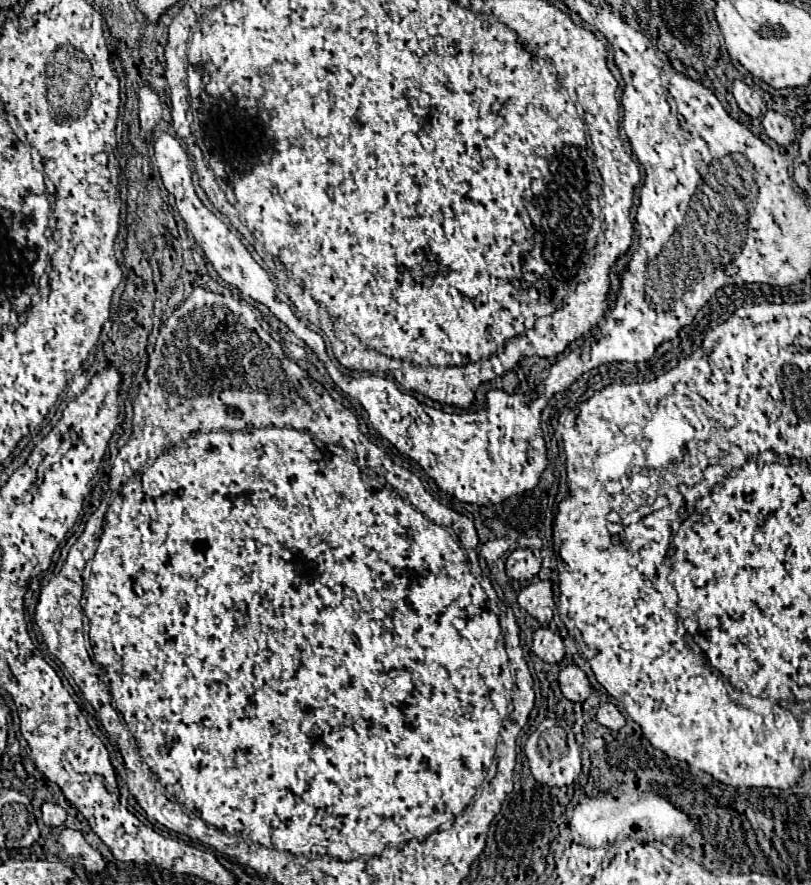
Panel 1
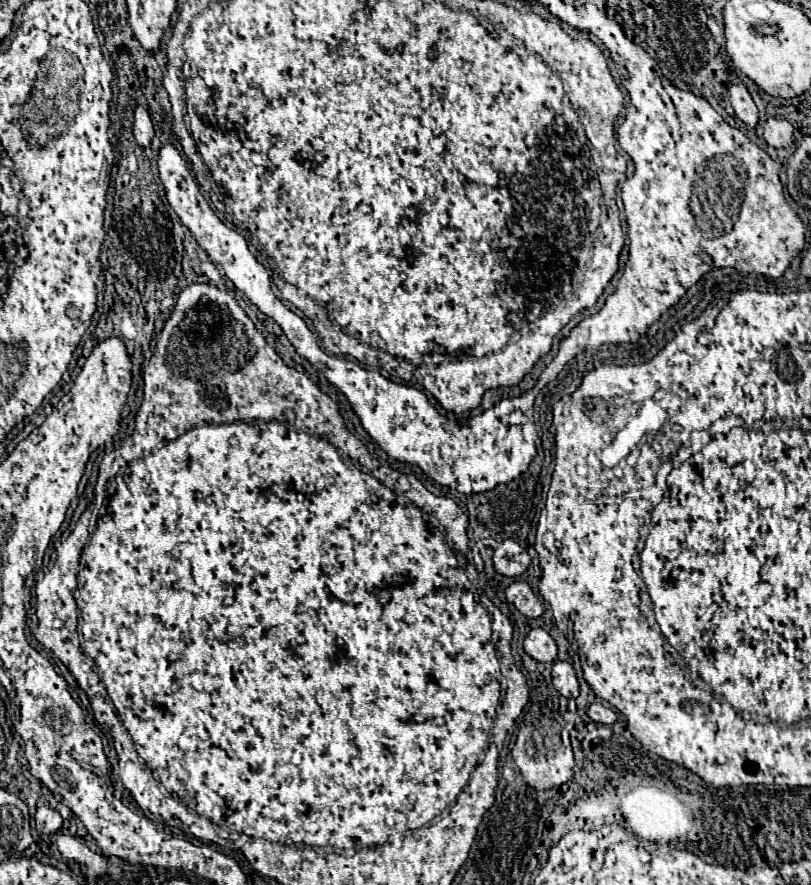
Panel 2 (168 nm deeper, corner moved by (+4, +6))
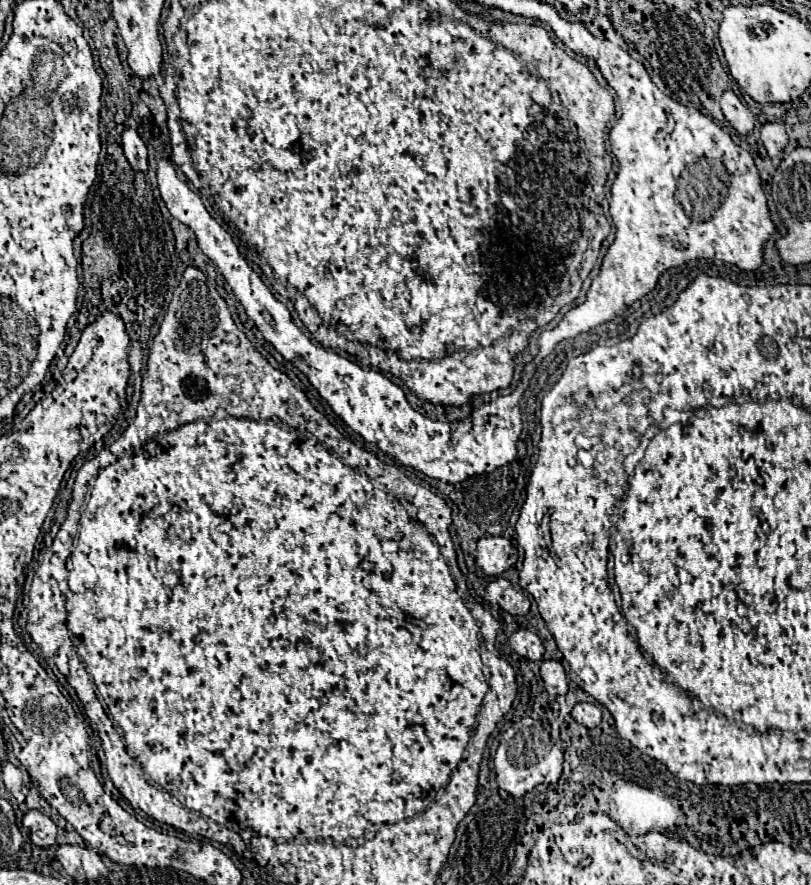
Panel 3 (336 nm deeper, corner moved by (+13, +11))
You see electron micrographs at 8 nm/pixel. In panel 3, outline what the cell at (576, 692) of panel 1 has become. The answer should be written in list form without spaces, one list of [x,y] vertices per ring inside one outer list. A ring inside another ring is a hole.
[[[544,660],[540,668],[540,676],[544,680],[548,694],[566,694],[568,692],[568,680],[562,664],[558,660]]]

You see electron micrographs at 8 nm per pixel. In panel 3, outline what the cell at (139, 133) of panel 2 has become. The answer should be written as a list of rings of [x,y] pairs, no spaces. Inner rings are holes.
[[[126,128],[122,134],[122,148],[124,148],[124,156],[130,162],[130,166],[138,172],[148,172],[148,152],[146,152],[146,144],[142,142],[142,138],[138,136],[138,132],[134,128]]]

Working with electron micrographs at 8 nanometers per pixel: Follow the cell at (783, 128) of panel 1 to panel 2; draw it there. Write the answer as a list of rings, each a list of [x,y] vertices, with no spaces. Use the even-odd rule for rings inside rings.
[[[767,117],[763,123],[763,137],[769,145],[773,145],[775,149],[781,147],[789,147],[793,143],[793,125],[787,119],[775,119],[775,117]]]

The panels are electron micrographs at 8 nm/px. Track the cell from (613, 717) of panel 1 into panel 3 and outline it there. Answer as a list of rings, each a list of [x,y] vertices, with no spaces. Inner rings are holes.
[[[588,702],[576,704],[570,714],[572,714],[572,718],[574,718],[578,724],[586,726],[588,730],[596,728],[596,726],[600,724],[600,720],[602,720],[602,710],[600,710],[596,704],[588,704]]]

